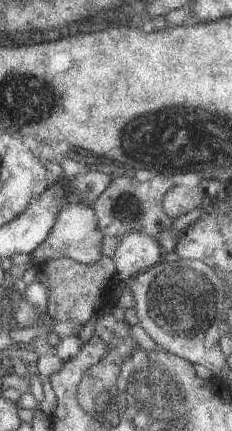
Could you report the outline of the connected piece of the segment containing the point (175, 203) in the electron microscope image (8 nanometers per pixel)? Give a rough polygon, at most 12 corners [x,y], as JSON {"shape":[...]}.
{"shape":[[172,185],[161,206],[168,218],[206,204],[204,191]]}

